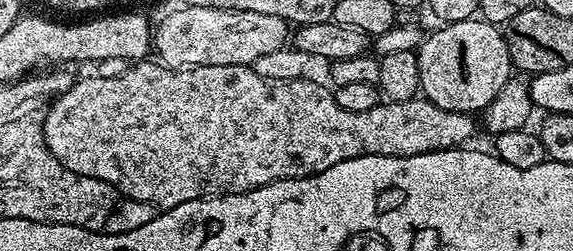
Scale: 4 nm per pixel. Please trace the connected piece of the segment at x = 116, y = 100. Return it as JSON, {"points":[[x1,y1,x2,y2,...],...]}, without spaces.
{"points":[[136,62,125,67,124,71,110,78,91,74,85,80,77,79,67,92,63,92,51,101,47,109,48,117,42,120,44,142,52,151,52,156,58,158,70,171,80,176,93,176,104,180,123,194,129,200,141,200,155,204,157,209,167,210,178,206,182,202,203,200,210,196,231,196,234,192,248,192,252,188,261,188,264,184,273,184,276,180,296,180,299,176,315,176,316,173,326,170,330,166,338,166,338,162,346,162,350,158,359,156,417,156,427,152,441,152,447,148,459,148,467,145,468,140,478,128,475,115,454,110,442,110,442,106,432,104,426,99,402,100,399,102,382,102,374,106,374,110,365,110,363,114,354,114,354,110,342,110,338,106,333,89,323,88,316,80,301,78,290,82,267,80,247,64,238,66,202,66,194,64,183,68,169,68,163,62,148,64]]}

